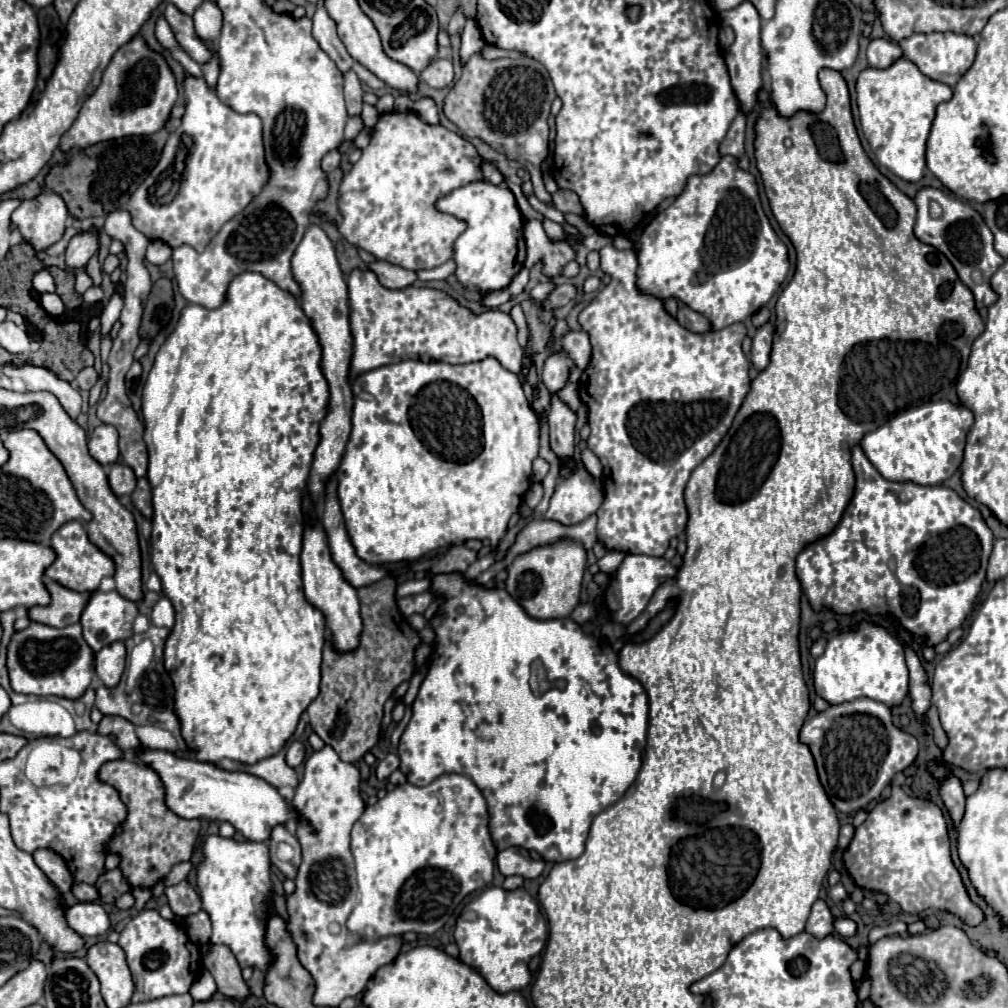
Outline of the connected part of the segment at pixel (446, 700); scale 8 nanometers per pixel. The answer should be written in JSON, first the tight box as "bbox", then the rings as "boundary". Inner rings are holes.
{"bbox":[399,573,649,861],"boundary":[[[461,573],[431,575],[431,579],[433,579],[431,591],[435,591],[437,595],[443,595],[445,605],[439,609],[437,617],[431,621],[431,627],[437,633],[435,661],[429,663],[431,665],[429,673],[427,673],[425,681],[421,683],[421,689],[413,701],[411,721],[405,729],[405,733],[401,735],[401,741],[399,741],[401,767],[399,769],[405,773],[407,781],[413,785],[431,783],[433,779],[437,779],[437,775],[445,775],[445,773],[467,775],[477,785],[477,789],[483,793],[483,797],[487,801],[489,833],[491,833],[491,839],[499,851],[505,847],[517,845],[517,847],[525,847],[525,849],[535,849],[545,861],[577,859],[577,855],[581,855],[581,851],[585,849],[585,839],[587,839],[593,817],[599,815],[605,807],[617,803],[617,799],[621,799],[621,795],[625,795],[625,791],[629,789],[629,785],[637,777],[637,771],[641,769],[641,757],[643,757],[643,749],[645,749],[647,723],[649,723],[649,715],[647,715],[649,707],[647,707],[647,699],[645,699],[645,689],[641,687],[641,683],[637,683],[637,679],[629,679],[629,675],[625,675],[621,671],[619,657],[615,655],[615,651],[609,645],[607,645],[607,655],[605,655],[605,649],[599,645],[599,641],[593,637],[587,637],[573,619],[569,619],[569,617],[549,619],[549,621],[533,619],[523,611],[523,607],[517,601],[513,601],[509,597],[509,593],[505,589],[483,589],[481,585],[471,585]],[[537,659],[543,659],[543,665],[549,673],[549,681],[563,679],[567,683],[565,689],[552,688],[541,696],[535,697],[533,695],[533,691],[529,687],[529,677],[531,677],[531,665]]]}

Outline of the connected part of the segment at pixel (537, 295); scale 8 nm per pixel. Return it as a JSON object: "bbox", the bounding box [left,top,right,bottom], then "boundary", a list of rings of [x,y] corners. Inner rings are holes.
{"bbox":[530,281,556,300],"boundary":[[[551,281],[540,283],[531,290],[530,296],[535,300],[544,300],[555,289],[555,287],[556,285]]]}

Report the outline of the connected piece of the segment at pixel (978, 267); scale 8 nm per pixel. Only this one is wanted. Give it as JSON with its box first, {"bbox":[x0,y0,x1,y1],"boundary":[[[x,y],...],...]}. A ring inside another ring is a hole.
{"bbox":[915,187,1005,307],"boundary":[[[923,187],[917,197],[915,197],[915,205],[917,205],[917,221],[915,221],[915,237],[927,245],[933,245],[937,251],[941,251],[951,265],[955,267],[959,279],[971,289],[975,300],[975,307],[989,307],[998,299],[998,295],[990,287],[991,275],[997,271],[997,267],[1001,267],[1001,263],[1005,261],[1001,255],[997,255],[997,251],[993,249],[993,233],[989,231],[989,227],[985,225],[981,213],[971,207],[969,203],[963,203],[957,197],[951,197],[939,189],[933,187]],[[937,201],[943,207],[943,217],[933,219],[929,215],[929,203]],[[973,271],[981,271],[983,273],[983,281],[975,283],[971,279]]]}

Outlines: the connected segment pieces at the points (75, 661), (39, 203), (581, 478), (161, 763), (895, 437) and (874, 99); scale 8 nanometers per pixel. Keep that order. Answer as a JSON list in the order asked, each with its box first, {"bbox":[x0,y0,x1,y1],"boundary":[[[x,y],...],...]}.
[{"bbox":[7,621,95,699],"boundary":[[[33,621],[27,629],[11,637],[7,647],[7,669],[15,693],[79,699],[95,675],[95,653],[85,643],[79,623],[55,629]]]},{"bbox":[11,193,69,251],"boundary":[[[41,193],[33,199],[21,201],[13,211],[11,221],[35,251],[43,251],[63,237],[67,217],[69,211],[61,195]]]},{"bbox":[545,467,601,527],"boundary":[[[579,467],[571,477],[555,485],[545,519],[559,521],[567,527],[577,525],[589,515],[593,515],[601,503],[601,489],[593,483],[593,477],[583,467]]]},{"bbox":[139,749,299,841],"boundary":[[[143,749],[139,757],[145,765],[159,773],[167,791],[167,807],[183,819],[205,817],[215,821],[227,821],[249,841],[267,841],[275,825],[299,819],[299,813],[279,795],[279,791],[257,775],[225,771],[213,763],[175,757],[169,751]]]},{"bbox":[861,401,973,485],"boundary":[[[935,401],[913,407],[889,419],[883,427],[867,433],[861,441],[861,447],[885,479],[937,485],[959,469],[971,425],[973,413],[967,407],[953,405],[949,401]]]},{"bbox":[857,57,953,183],"boundary":[[[905,57],[895,61],[889,69],[869,67],[865,71],[861,71],[861,75],[857,79],[857,105],[859,105],[863,135],[867,137],[877,161],[883,167],[887,167],[889,171],[893,171],[897,177],[901,177],[903,181],[909,181],[909,183],[921,181],[925,177],[925,169],[927,169],[925,167],[925,143],[929,137],[931,123],[935,119],[935,109],[939,103],[949,101],[951,97],[953,97],[953,91],[949,85],[925,77],[917,69],[917,65]]]}]

